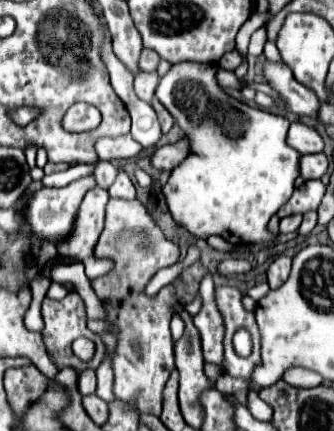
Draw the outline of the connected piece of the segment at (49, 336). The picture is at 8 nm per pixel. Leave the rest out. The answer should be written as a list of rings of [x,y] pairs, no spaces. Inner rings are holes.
[[[69,292],[63,300],[49,300],[45,298],[43,300],[43,308],[41,308],[41,314],[43,314],[43,320],[45,320],[45,330],[43,330],[43,340],[45,340],[45,346],[47,346],[47,352],[49,352],[49,358],[51,362],[57,366],[57,370],[61,368],[73,368],[75,372],[81,372],[85,370],[87,366],[97,370],[99,364],[105,360],[107,356],[107,346],[103,344],[101,336],[99,334],[93,334],[91,330],[87,330],[87,312],[85,312],[85,304],[81,300],[81,296],[77,292]],[[79,336],[85,336],[85,338],[91,338],[95,342],[95,356],[93,360],[87,364],[87,362],[81,362],[73,352],[71,352],[71,344],[75,338]]]

